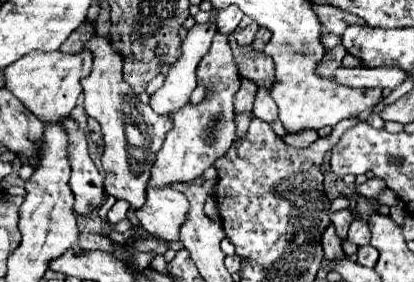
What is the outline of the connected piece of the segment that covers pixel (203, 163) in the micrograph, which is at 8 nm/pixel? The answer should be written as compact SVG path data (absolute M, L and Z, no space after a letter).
M216 33L210 51L202 57L198 65L198 83L204 85L212 95L208 101L202 101L198 105L186 105L184 109L170 115L174 127L166 135L162 149L156 153L156 159L152 163L152 177L148 181L148 185L154 189L164 189L176 183L194 181L218 157L222 157L228 151L228 145L232 145L236 137L234 95L240 89L240 73L234 65L226 35Z

